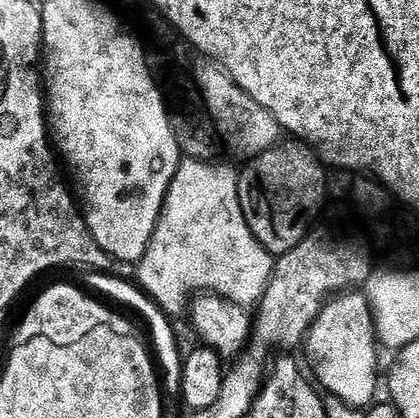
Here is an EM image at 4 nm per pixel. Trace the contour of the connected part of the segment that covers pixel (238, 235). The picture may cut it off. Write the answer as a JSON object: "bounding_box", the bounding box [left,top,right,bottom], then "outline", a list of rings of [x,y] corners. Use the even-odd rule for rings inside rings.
{"bounding_box":[135,158,275,317],"outline":[[[185,158],[177,168],[151,242],[143,258],[135,266],[138,278],[136,281],[141,290],[147,293],[165,314],[175,317],[184,310],[186,313],[189,299],[196,292],[212,292],[241,307],[251,308],[260,303],[270,284],[275,258],[259,243],[247,226],[242,203],[239,202],[239,180],[236,169],[223,166],[221,162]]]}

